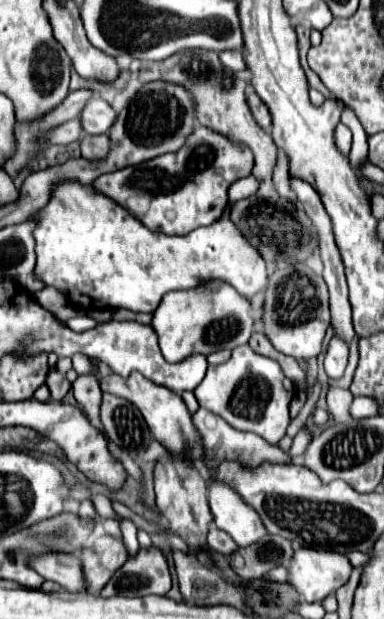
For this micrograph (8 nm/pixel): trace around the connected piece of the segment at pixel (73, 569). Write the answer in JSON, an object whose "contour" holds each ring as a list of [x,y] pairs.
{"contour":[[[45,554],[31,562],[45,578],[61,584],[67,592],[85,592],[85,576],[81,576],[81,560],[71,554]]]}

